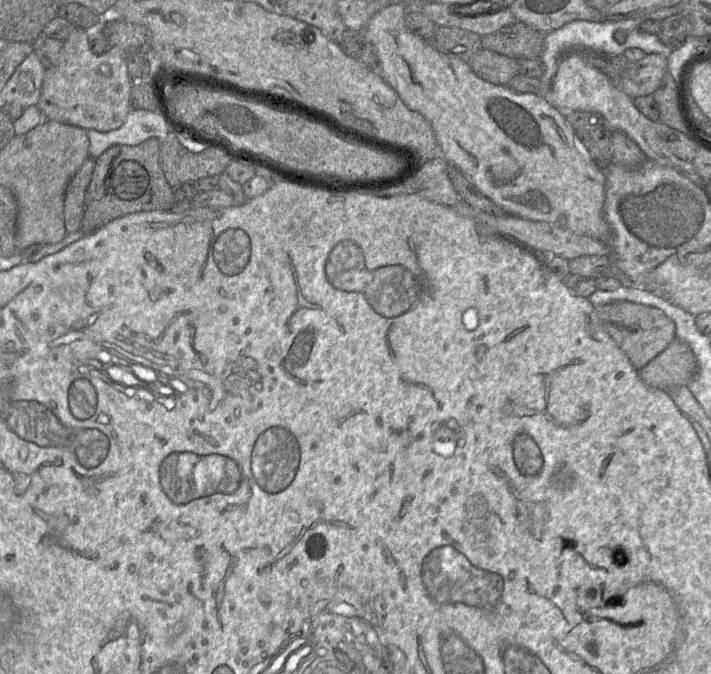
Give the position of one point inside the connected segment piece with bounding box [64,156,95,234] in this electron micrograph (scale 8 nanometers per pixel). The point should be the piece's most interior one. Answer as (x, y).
(74, 201)

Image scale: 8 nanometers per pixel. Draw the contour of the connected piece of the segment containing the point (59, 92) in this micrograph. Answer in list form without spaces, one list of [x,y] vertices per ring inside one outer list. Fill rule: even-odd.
[[[75,27],[64,41],[59,64],[53,69],[45,70],[37,106],[43,114],[43,119],[69,124],[84,130],[108,132],[118,129],[125,122],[130,112],[131,87],[132,81],[126,66],[126,53],[119,47],[111,46],[106,53],[96,55],[90,48],[90,31]]]

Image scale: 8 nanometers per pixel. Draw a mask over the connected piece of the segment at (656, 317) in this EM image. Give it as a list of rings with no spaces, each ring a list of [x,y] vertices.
[[[627,301],[595,308],[596,316],[610,337],[639,371],[658,356],[675,338],[675,323],[662,310]]]

